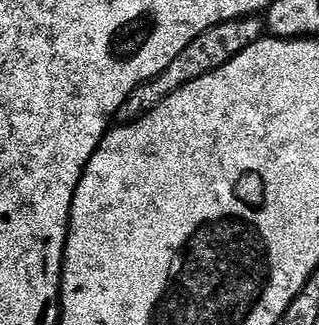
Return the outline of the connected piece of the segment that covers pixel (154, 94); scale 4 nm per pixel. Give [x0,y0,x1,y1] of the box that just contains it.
[117,16,263,123]

